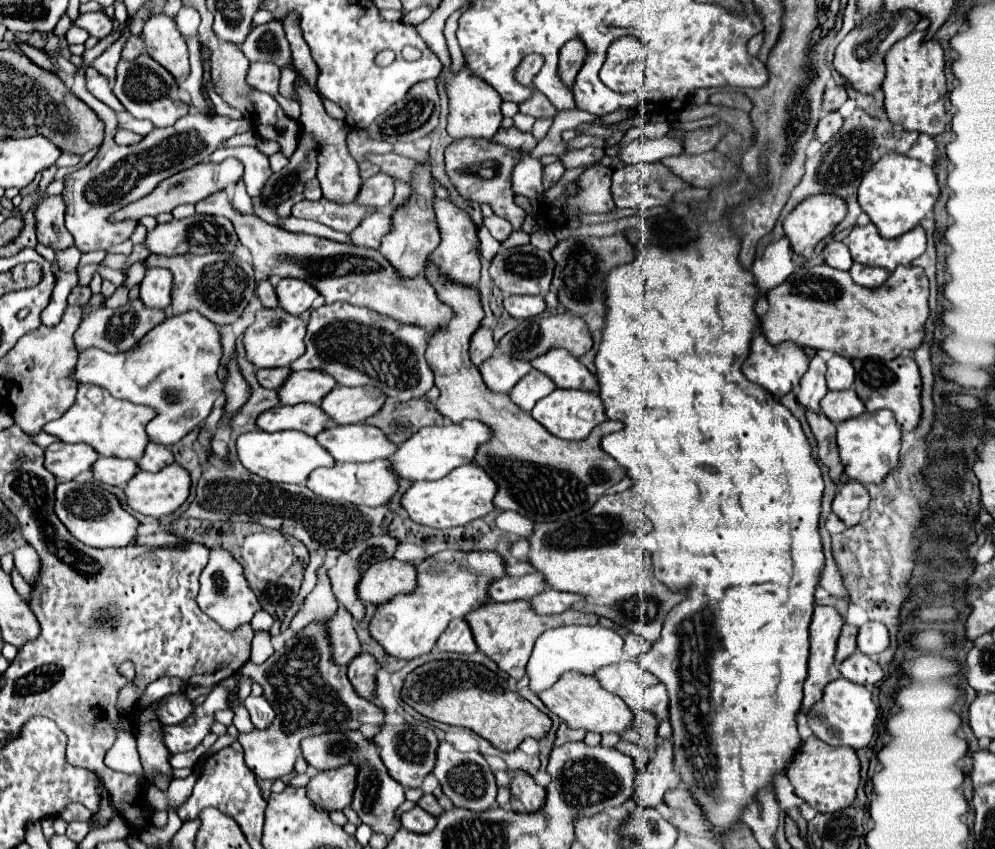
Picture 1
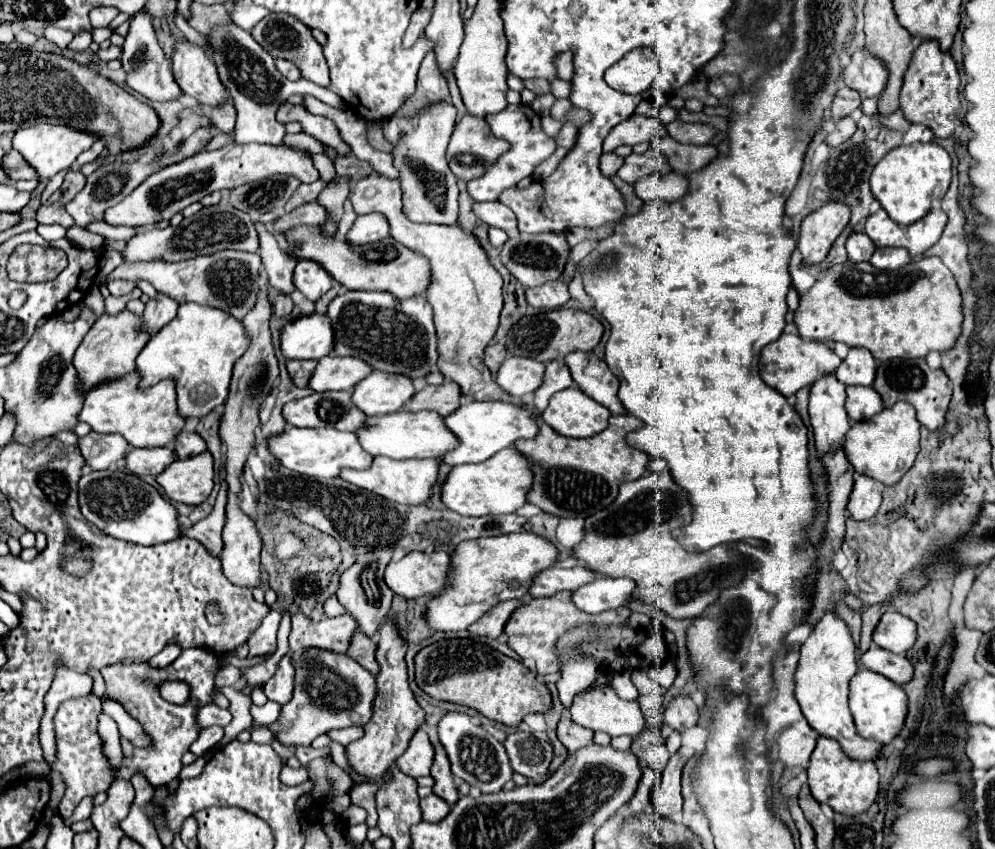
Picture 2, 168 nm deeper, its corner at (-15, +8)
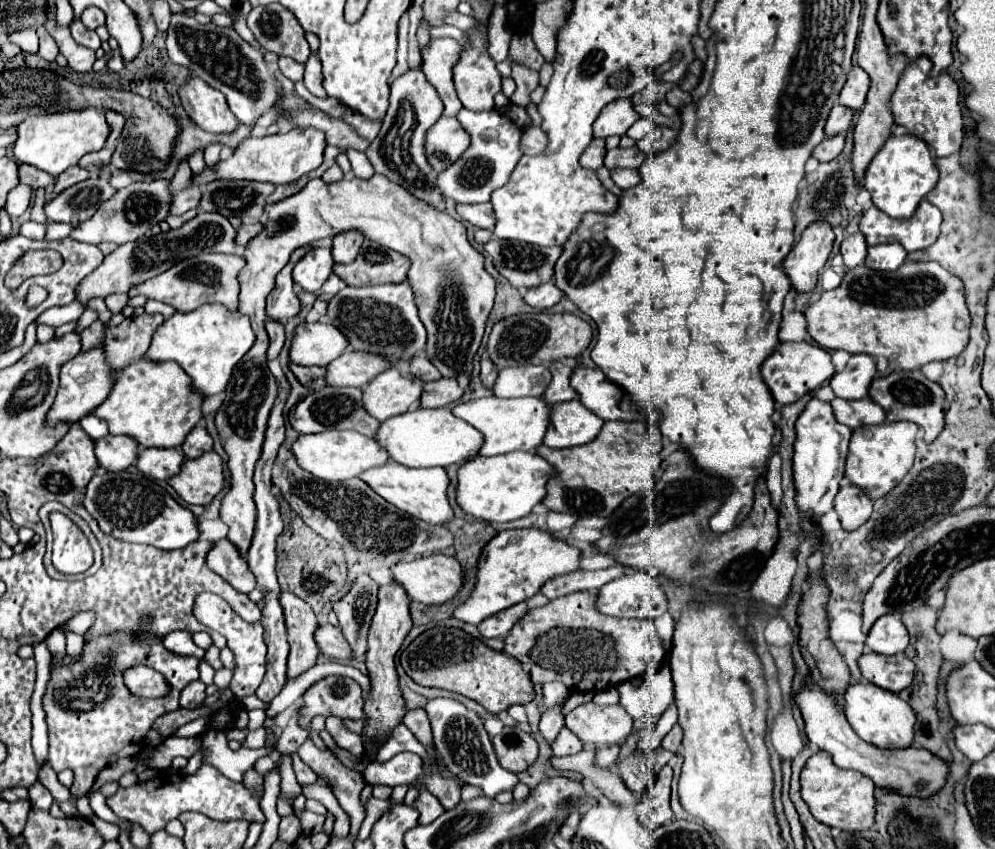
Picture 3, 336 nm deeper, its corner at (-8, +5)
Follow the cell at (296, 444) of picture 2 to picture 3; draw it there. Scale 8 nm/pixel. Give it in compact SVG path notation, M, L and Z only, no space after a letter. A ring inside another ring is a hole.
M325 431L315 435L299 435L291 445L293 457L297 465L311 475L325 481L345 481L351 477L359 477L363 471L371 467L379 467L389 461L389 455L371 439L357 431Z

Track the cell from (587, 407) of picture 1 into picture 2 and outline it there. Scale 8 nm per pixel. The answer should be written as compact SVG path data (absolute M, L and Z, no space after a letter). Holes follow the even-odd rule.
M568 388L550 398L542 420L568 438L590 438L608 426L610 412L580 388Z

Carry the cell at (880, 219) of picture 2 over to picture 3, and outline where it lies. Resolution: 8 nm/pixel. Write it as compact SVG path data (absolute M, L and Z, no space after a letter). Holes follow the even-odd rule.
M927 199L921 201L921 205L917 207L915 217L911 219L893 219L889 215L885 215L883 211L871 207L863 213L859 229L865 235L869 245L879 245L879 243L901 243L907 251L919 251L919 249L927 249L929 245L933 245L939 237L939 229L941 227L941 211L931 205Z

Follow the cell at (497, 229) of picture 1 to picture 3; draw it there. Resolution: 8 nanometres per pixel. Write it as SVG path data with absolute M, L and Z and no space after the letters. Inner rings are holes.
M475 203L475 205L457 205L457 213L461 219L469 221L477 229L493 229L495 215L491 203Z

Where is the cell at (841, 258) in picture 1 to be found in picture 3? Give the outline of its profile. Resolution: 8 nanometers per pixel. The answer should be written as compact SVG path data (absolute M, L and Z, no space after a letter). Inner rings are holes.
M855 233L851 237L847 237L841 243L841 255L843 255L843 263L845 267L853 269L857 265L863 265L865 257L867 257L867 241L861 233Z

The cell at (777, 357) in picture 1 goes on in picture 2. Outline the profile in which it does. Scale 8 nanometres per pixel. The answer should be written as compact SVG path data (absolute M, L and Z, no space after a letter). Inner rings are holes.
M782 334L776 342L768 344L760 354L762 380L786 398L796 394L800 388L814 384L818 378L826 374L834 374L838 366L840 366L840 358L824 342L808 342L800 336L790 336L790 334Z

